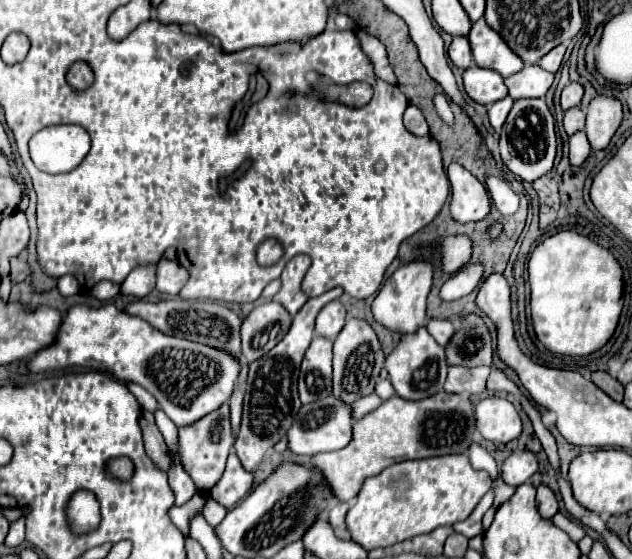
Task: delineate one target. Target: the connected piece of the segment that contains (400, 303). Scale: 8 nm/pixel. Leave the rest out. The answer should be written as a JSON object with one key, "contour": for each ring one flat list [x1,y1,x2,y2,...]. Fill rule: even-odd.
{"contour":[[414,259,402,263,378,291,372,303,374,319,392,331,398,331,400,335,412,333,416,331,416,327,422,327,426,321,426,297,432,287,432,275,434,275,432,259]]}

